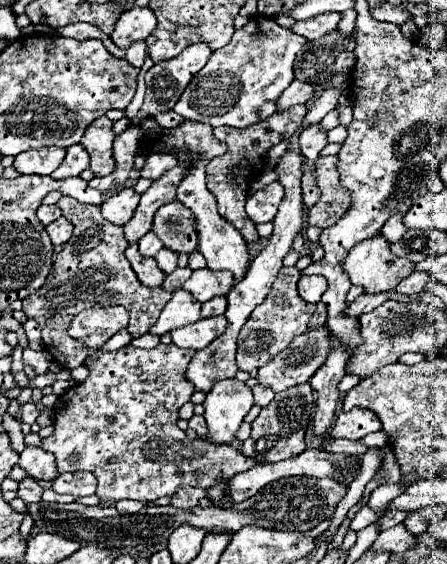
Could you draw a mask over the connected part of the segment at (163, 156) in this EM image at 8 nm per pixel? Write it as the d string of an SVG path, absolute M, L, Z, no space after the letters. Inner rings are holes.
M149 153L147 155L147 161L141 169L141 177L147 177L147 179L159 179L165 171L169 171L173 165L177 165L177 159L169 153Z

